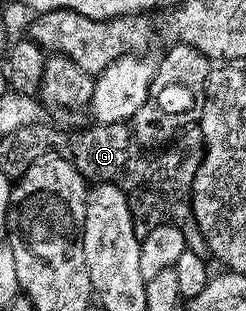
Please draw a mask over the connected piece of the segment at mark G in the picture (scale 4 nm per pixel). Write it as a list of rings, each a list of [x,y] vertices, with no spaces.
[[[126,122],[105,125],[98,124],[94,128],[83,134],[82,137],[75,135],[71,139],[60,137],[56,142],[51,141],[52,154],[69,161],[78,173],[84,177],[84,180],[91,183],[113,185],[122,191],[127,197],[131,217],[134,219],[134,234],[140,240],[143,240],[145,235],[149,235],[149,231],[153,231],[154,227],[165,225],[177,226],[184,235],[189,235],[189,239],[191,239],[191,244],[187,246],[187,249],[206,258],[210,249],[204,241],[204,236],[201,235],[195,219],[187,219],[189,211],[192,209],[192,205],[187,205],[187,198],[192,197],[193,179],[196,178],[200,163],[203,162],[202,132],[197,129],[184,132],[180,138],[180,141],[182,140],[181,143],[176,142],[174,145],[160,150],[156,154],[156,157],[158,156],[157,160],[154,161],[151,158],[154,156],[148,155],[135,143],[134,132]]]

